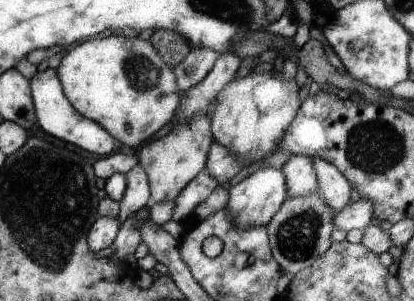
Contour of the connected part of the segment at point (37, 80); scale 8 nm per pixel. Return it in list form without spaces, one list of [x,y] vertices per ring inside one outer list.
[[[48,67],[45,71],[37,71],[31,78],[31,90],[34,92],[34,107],[38,110],[39,126],[47,134],[83,147],[83,150],[88,150],[91,154],[106,156],[117,148],[119,141],[105,127],[75,110],[70,99],[63,92],[57,70]]]

